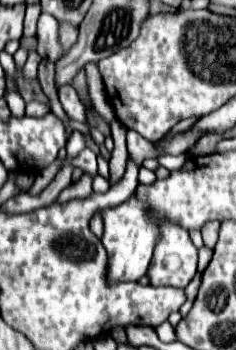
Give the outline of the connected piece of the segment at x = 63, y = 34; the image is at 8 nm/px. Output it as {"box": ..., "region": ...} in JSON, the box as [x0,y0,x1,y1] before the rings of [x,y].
{"box":[60,23,78,51],"region":[[[68,23],[60,25],[60,43],[64,51],[68,51],[76,43],[76,37],[78,37],[78,27],[70,27]]]}

